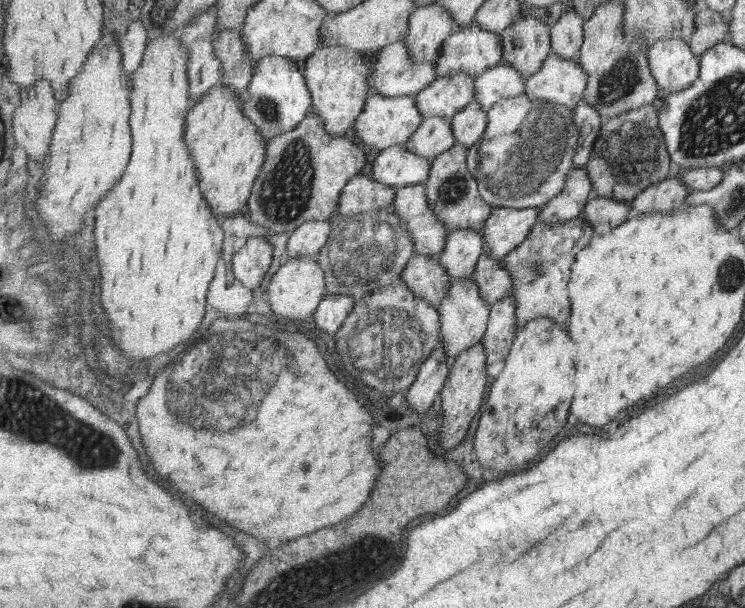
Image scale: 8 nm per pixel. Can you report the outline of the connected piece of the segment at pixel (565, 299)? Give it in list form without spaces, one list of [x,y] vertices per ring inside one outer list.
[[[580,217],[574,220],[545,224],[541,220],[517,249],[505,258],[505,267],[513,274],[513,290],[517,302],[517,325],[523,328],[535,318],[549,316],[561,328],[568,328],[573,314],[572,299],[567,287],[572,278],[576,256],[593,240],[596,231]]]

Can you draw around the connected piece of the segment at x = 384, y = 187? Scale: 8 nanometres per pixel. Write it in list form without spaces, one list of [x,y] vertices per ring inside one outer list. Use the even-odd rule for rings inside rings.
[[[370,174],[352,178],[341,193],[336,219],[345,220],[356,214],[391,209],[397,198],[397,186],[379,182]]]

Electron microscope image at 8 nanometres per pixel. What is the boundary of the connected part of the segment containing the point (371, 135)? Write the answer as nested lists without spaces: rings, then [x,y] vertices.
[[[375,93],[369,96],[367,103],[365,103],[365,109],[363,109],[361,116],[357,117],[350,134],[365,147],[380,153],[391,146],[406,145],[420,128],[424,119],[420,107],[417,106],[415,95],[393,97]]]

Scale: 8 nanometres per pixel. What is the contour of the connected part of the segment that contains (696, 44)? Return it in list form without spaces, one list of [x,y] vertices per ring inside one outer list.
[[[703,7],[697,13],[697,29],[689,38],[689,44],[693,48],[693,54],[701,56],[710,48],[727,40],[729,35],[728,14]]]

